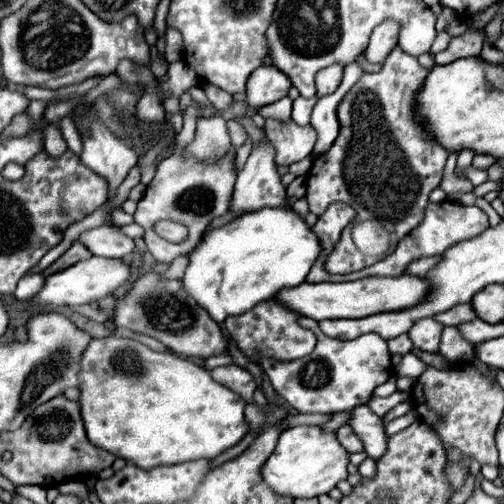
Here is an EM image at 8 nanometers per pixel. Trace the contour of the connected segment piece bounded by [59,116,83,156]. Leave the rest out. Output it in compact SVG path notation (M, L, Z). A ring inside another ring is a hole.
M69 116L67 118L61 118L59 120L59 128L61 128L61 134L63 134L69 150L73 150L79 156L81 150L83 150L83 142L81 142L81 136L79 136L79 132L75 128L75 122Z

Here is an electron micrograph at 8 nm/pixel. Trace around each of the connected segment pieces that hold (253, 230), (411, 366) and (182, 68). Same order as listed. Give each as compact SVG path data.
M263 208L211 230L189 256L183 284L215 322L243 314L255 304L275 298L279 290L305 282L321 252L321 240L291 208Z
M412 353L402 356L399 365L395 368L398 377L407 376L418 378L426 369L427 365Z
M173 62L169 64L169 80L161 82L161 88L163 88L163 94L171 92L175 96L181 96L187 88L197 86L197 84L199 84L199 76L189 64Z

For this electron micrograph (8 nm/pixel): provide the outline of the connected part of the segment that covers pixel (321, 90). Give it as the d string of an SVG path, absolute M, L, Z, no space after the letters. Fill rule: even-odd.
M331 64L327 68L323 68L315 82L317 82L317 96L327 96L327 94L333 94L337 90L337 86L341 84L341 78L343 78L343 64Z

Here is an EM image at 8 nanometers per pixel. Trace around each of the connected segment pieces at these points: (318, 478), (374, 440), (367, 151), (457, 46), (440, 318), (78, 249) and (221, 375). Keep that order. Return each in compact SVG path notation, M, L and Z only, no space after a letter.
M293 426L279 436L275 452L261 468L261 478L279 496L317 498L347 478L347 464L349 452L335 440L333 432L321 432L319 426Z
M357 406L351 410L351 418L347 422L359 440L365 446L365 454L369 458L379 458L385 452L387 434L383 430L383 420L375 416L367 406Z
M395 46L379 72L363 74L359 82L343 96L337 106L337 118L341 124L339 136L325 154L315 158L313 168L307 176L305 198L313 214L321 216L333 202L351 204L357 210L361 222L377 220L391 236L395 236L391 238L391 250L403 236L407 236L407 232L421 224L423 212L429 204L429 194L441 184L443 168L449 156L449 152L439 142L435 142L435 138L423 128L423 124L415 120L417 114L413 112L417 92L421 90L429 72L431 70L423 68L417 58L405 54L399 46Z
M451 38L449 46L435 56L435 64L451 64L459 58L479 56L481 46L483 46L483 40L457 40L457 38Z
M457 304L453 306L451 310L447 312L441 312L441 314L435 314L435 320L443 326L459 326L463 322L469 322L475 318L475 312L471 308L471 304Z
M75 242L59 260L55 260L49 268L43 270L43 276L49 276L51 272L59 272L63 268L69 268L71 264L75 264L79 260L87 260L87 258L91 258L91 252L87 252L87 248L83 248L79 242Z
M235 364L233 366L221 366L221 368L213 368L211 376L213 376L215 382L219 382L225 388L239 394L245 402L251 402L257 384L255 384L253 376L245 368L235 366Z

